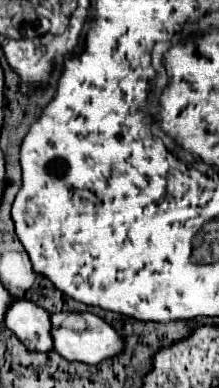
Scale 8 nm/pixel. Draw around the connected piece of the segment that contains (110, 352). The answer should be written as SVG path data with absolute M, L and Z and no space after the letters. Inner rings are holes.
M55 313L51 315L51 323L53 323L53 345L55 351L65 357L67 361L77 361L77 363L85 363L85 365L99 365L105 359L113 359L121 355L121 349L125 349L125 341L121 341L121 335L101 317L93 315L93 313L79 313L79 319L83 319L87 323L85 331L75 331L67 327L67 315L77 315L77 313Z

